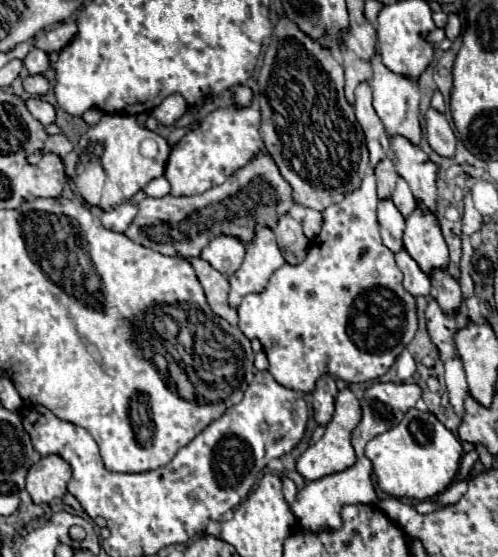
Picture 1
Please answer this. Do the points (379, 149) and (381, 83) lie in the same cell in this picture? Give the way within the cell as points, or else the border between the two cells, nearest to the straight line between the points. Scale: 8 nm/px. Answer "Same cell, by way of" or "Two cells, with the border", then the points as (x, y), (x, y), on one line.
Two cells, with the border (369, 82), (373, 93), (374, 109), (376, 110), (376, 113), (380, 116), (380, 119), (382, 120), (384, 127), (386, 128), (386, 133), (389, 136)

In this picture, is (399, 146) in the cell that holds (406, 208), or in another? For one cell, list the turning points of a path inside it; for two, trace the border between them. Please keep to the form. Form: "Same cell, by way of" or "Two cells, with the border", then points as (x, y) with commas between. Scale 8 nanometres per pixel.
Two cells, with the border (399, 176), (402, 176), (406, 180), (406, 183), (408, 183), (409, 188), (412, 190), (412, 193), (414, 194), (415, 200), (417, 200), (417, 204)

